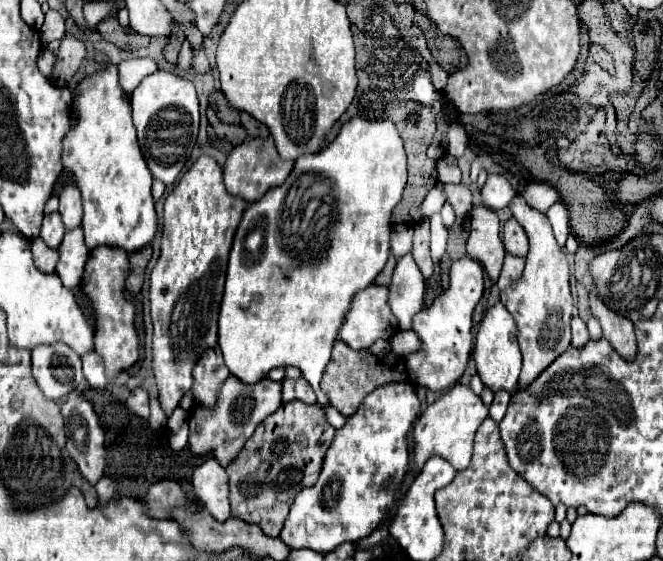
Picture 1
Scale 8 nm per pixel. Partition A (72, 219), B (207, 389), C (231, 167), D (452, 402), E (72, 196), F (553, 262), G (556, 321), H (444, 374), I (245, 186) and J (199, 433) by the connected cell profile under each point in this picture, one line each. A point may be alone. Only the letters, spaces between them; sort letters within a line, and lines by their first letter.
A E
B
C I
D
F G
H
J

